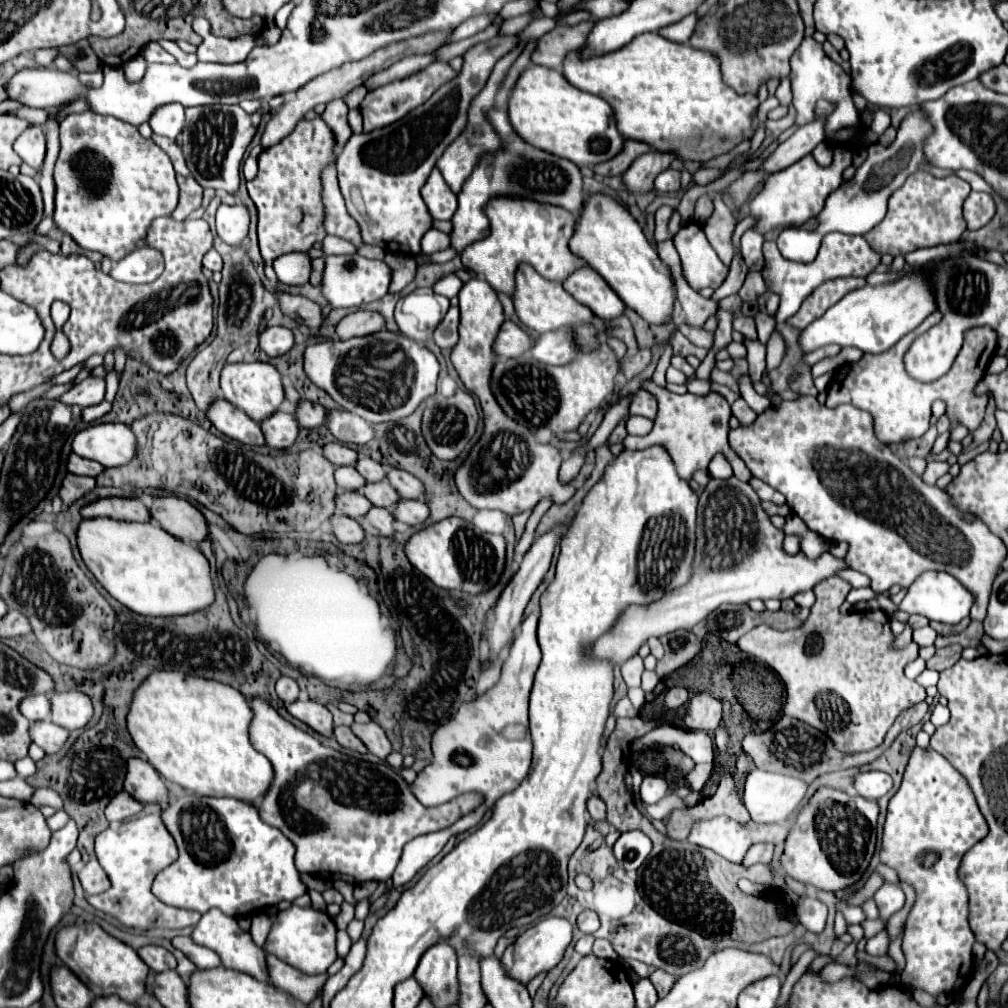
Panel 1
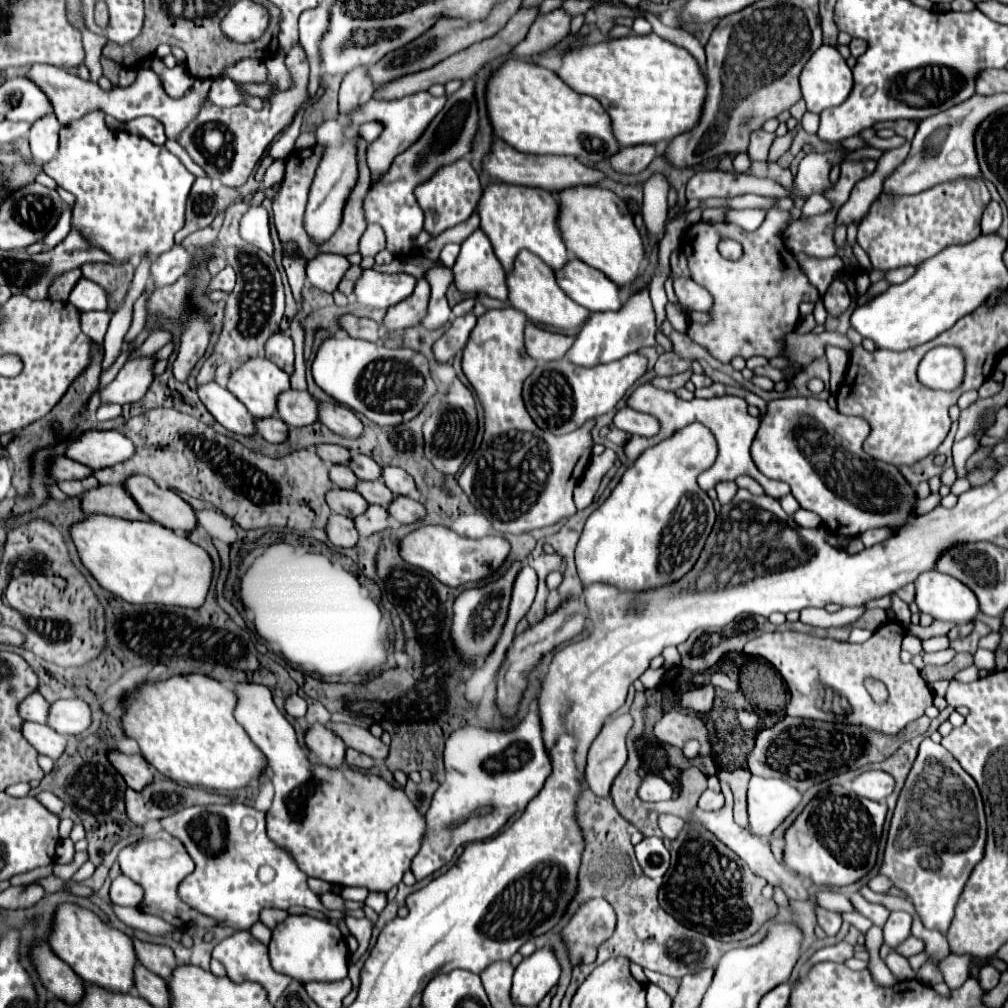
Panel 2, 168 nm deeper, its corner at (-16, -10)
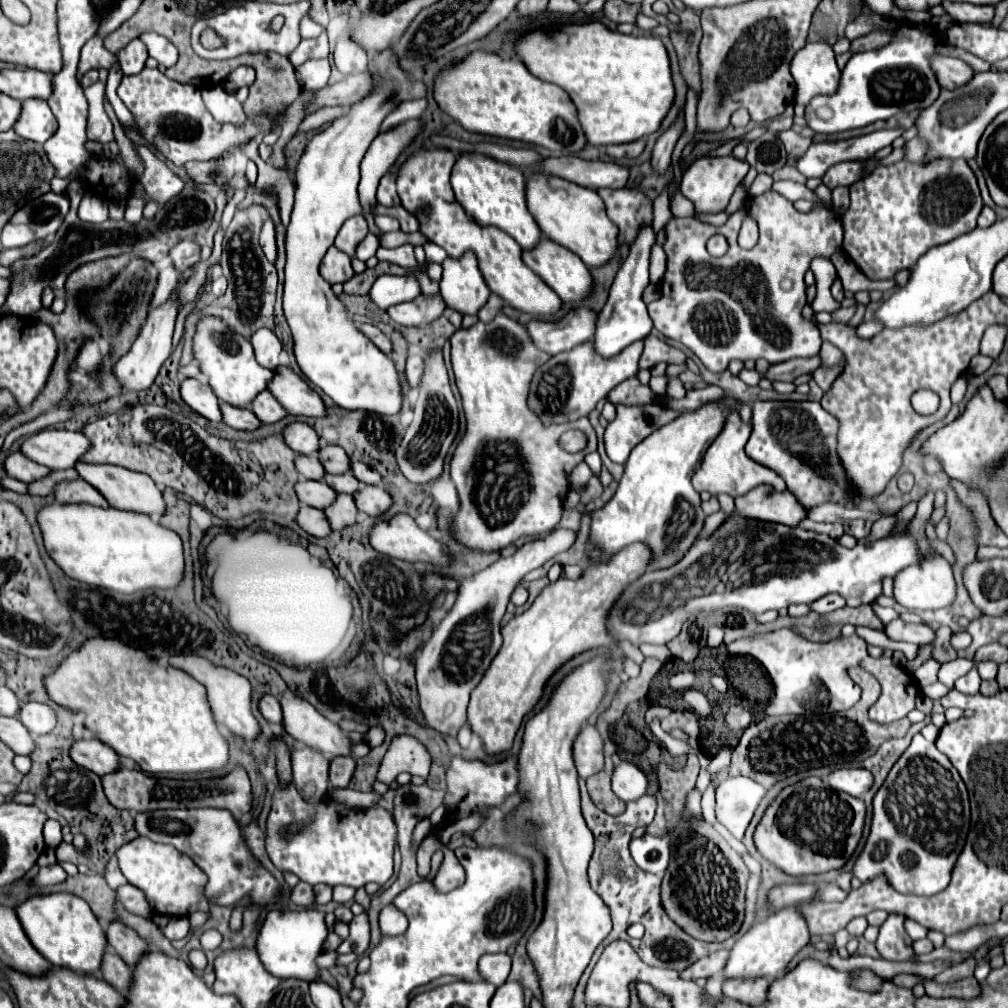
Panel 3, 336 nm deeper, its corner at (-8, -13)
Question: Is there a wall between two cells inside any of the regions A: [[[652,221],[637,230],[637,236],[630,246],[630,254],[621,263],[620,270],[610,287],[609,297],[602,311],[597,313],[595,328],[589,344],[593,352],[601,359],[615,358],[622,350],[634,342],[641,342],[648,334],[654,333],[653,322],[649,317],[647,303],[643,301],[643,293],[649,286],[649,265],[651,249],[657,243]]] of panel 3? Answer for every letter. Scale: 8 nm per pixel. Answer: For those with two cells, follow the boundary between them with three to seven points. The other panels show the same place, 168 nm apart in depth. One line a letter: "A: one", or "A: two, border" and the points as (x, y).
A: one

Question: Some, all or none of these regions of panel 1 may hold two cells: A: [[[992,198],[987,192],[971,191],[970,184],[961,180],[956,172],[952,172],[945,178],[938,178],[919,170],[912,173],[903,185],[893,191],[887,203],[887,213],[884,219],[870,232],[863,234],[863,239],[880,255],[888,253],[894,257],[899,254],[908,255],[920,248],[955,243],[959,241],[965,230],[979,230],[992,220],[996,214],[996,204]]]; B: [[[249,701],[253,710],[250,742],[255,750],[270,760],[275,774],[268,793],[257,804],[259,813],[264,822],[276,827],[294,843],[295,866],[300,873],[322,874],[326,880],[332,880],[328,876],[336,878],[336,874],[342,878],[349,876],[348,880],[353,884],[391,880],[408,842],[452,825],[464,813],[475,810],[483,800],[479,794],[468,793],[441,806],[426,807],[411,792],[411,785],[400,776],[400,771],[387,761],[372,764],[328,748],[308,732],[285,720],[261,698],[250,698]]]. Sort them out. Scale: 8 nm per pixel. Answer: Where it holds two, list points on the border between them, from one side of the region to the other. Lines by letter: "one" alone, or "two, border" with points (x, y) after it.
A: two, border (971, 191), (962, 205), (962, 217), (967, 229)
B: one

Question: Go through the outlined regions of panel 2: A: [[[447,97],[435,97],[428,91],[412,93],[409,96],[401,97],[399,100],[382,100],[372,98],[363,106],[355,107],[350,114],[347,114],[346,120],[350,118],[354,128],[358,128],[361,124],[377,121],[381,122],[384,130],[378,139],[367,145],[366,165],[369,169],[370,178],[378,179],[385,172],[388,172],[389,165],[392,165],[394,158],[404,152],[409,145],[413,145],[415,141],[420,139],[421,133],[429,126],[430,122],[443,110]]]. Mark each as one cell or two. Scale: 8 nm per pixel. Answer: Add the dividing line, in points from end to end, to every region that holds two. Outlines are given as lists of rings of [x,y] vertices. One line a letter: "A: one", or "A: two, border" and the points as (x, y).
A: one

